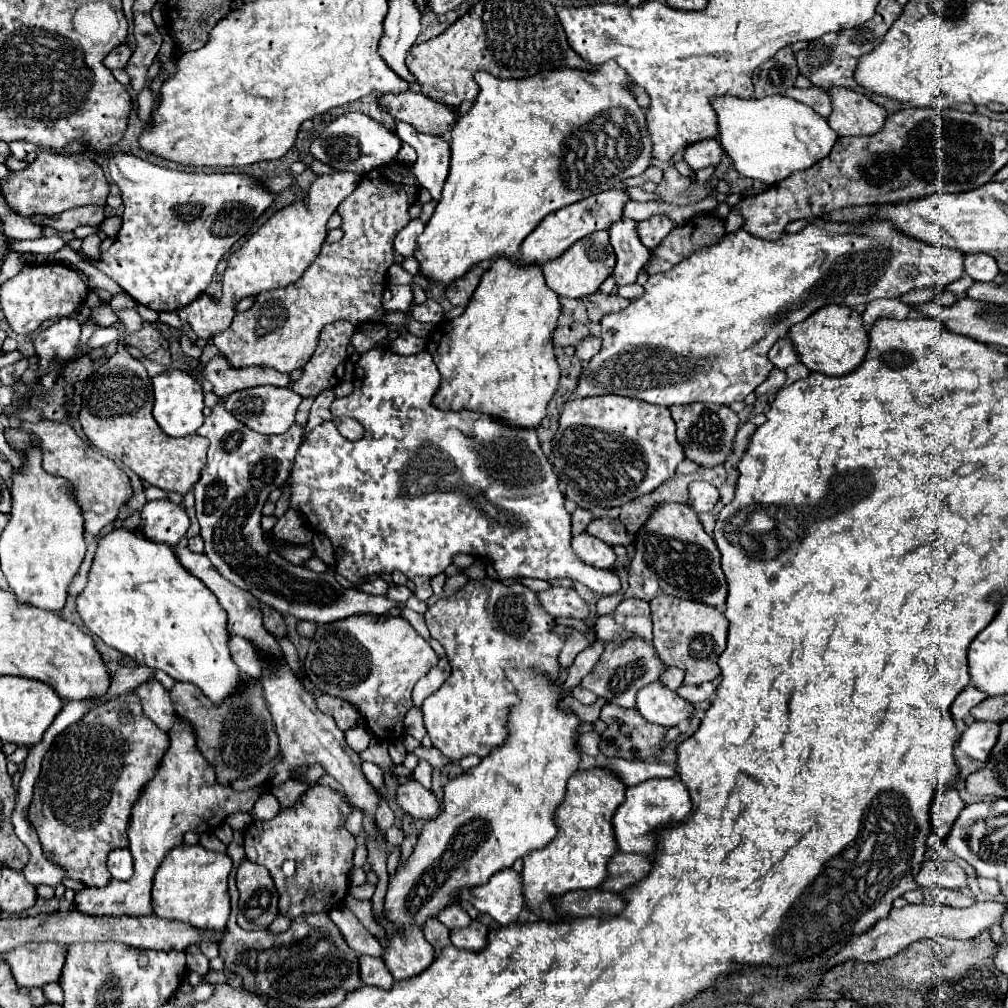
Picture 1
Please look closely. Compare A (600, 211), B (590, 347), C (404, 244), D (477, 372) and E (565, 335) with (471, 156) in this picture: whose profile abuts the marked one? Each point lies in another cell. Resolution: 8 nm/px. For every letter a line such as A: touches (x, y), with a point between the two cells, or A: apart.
A: touches (562, 208)
B: apart
C: touches (417, 240)
D: touches (505, 256)
E: apart

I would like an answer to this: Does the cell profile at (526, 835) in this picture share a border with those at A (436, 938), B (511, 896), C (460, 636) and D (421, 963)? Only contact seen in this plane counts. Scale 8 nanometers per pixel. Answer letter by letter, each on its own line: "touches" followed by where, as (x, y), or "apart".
A: touches (427, 920)
B: touches (482, 884)
C: touches (518, 699)
D: touches (404, 929)

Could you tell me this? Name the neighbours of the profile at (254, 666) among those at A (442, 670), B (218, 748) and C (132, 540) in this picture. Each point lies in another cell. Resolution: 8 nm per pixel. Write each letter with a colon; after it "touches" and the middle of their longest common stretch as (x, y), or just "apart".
A: apart
B: touches (250, 676)
C: touches (231, 657)

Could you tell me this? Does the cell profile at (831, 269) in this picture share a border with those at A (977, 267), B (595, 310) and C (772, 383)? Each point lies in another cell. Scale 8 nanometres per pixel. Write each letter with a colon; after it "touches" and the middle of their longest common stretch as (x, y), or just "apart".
A: touches (963, 264)
B: touches (615, 312)
C: touches (762, 380)

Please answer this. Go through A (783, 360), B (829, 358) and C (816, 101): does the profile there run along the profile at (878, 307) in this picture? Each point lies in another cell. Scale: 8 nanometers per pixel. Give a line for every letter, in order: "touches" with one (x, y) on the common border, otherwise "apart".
A: apart
B: touches (863, 323)
C: apart

